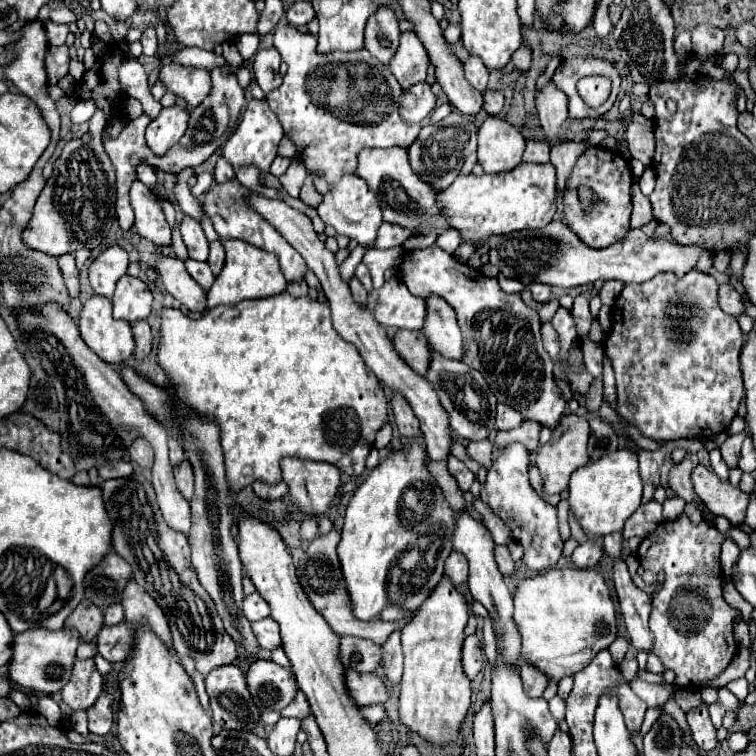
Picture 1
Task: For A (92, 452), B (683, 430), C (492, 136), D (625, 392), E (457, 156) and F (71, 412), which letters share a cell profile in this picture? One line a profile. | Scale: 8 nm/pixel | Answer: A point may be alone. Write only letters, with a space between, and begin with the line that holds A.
A F
B D
C
E

